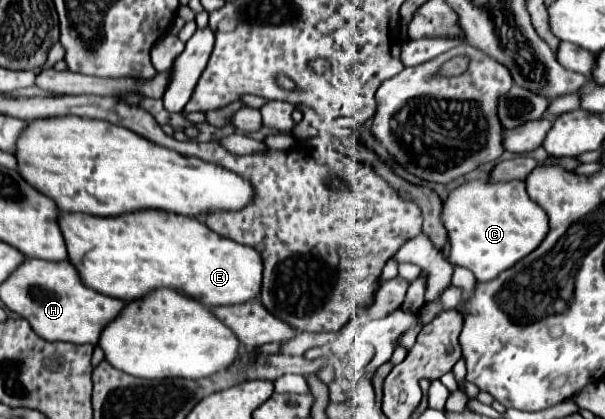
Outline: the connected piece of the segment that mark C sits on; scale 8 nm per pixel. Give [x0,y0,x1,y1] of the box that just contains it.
[443,182,549,282]

